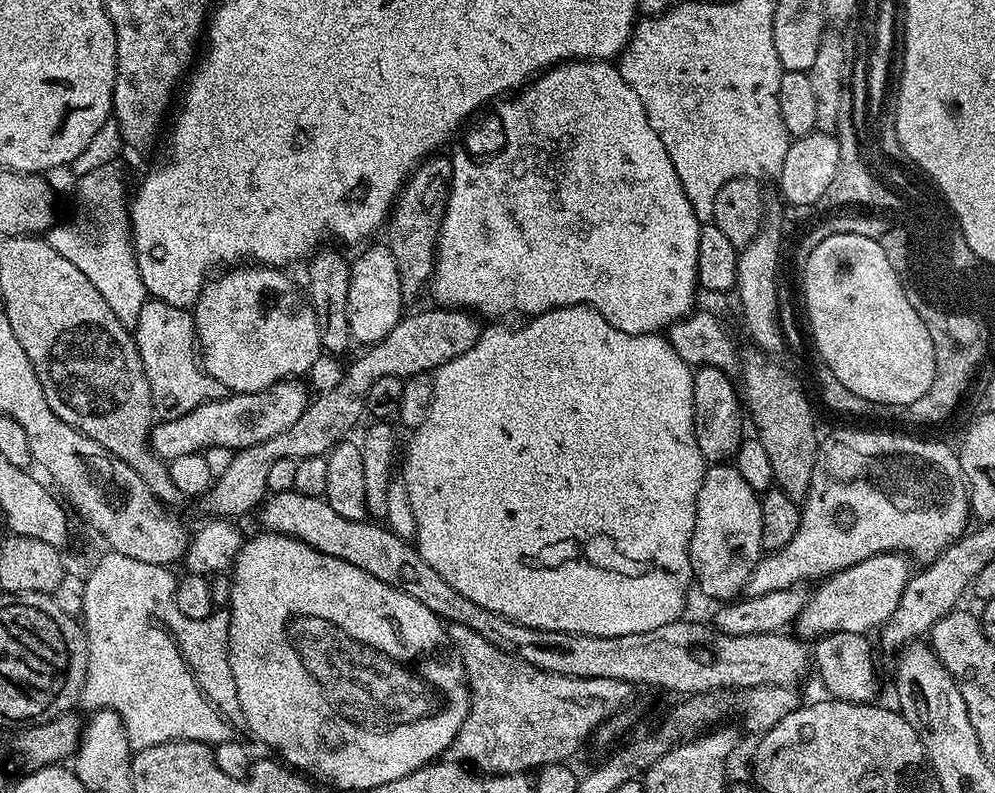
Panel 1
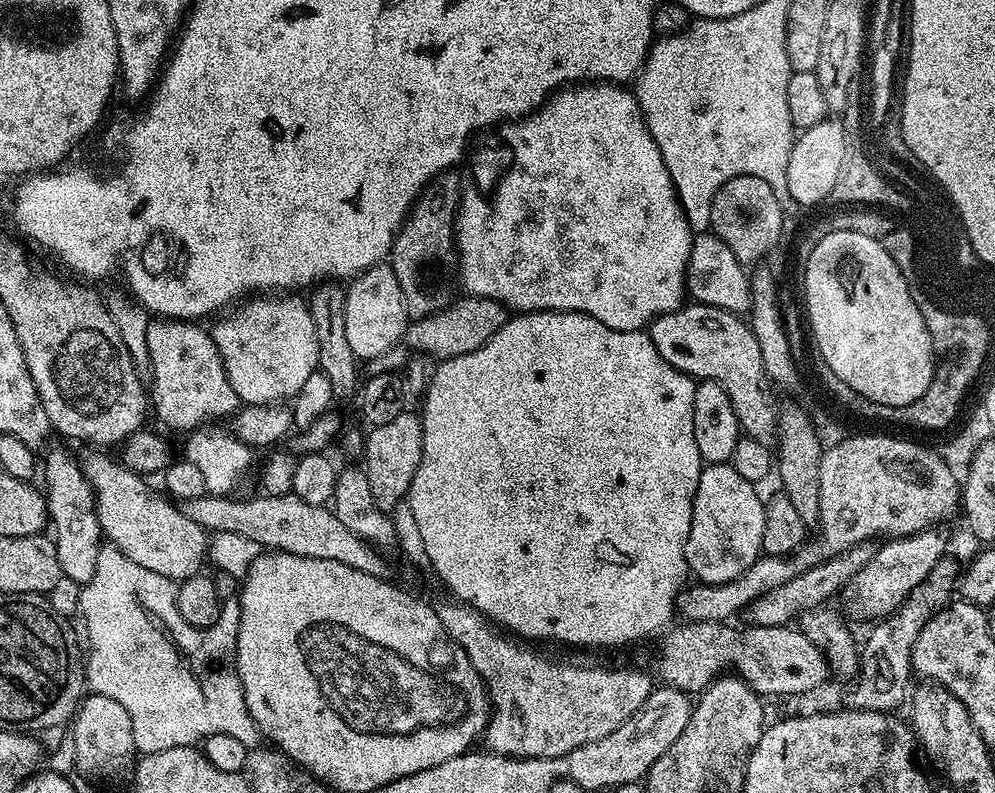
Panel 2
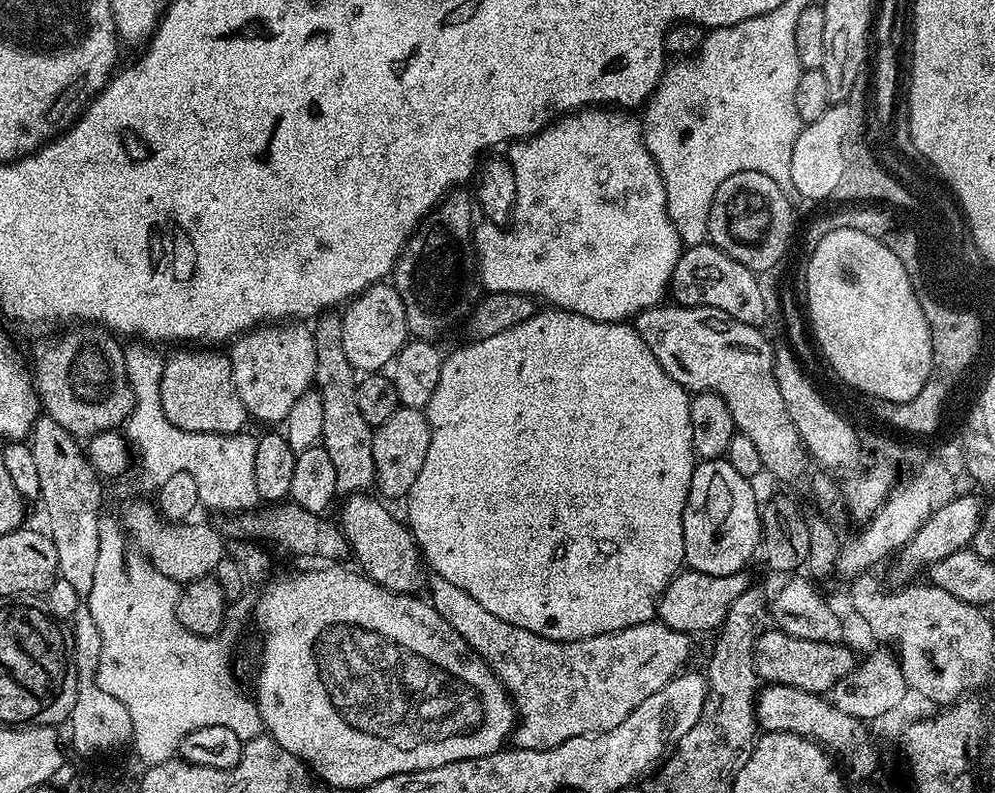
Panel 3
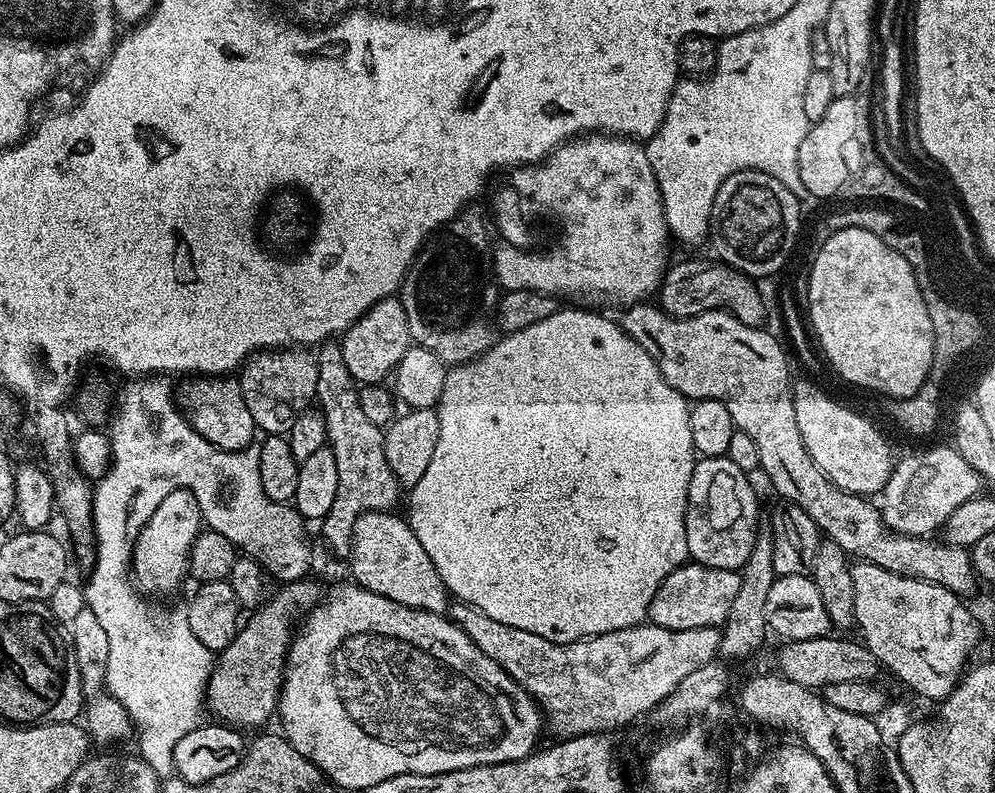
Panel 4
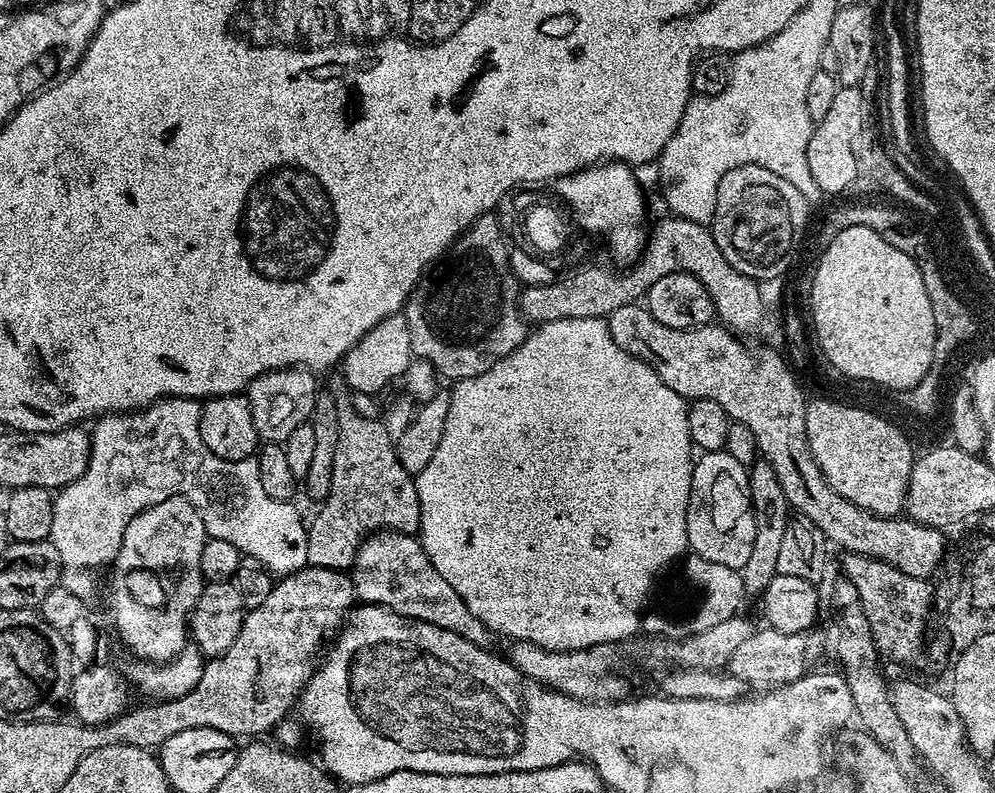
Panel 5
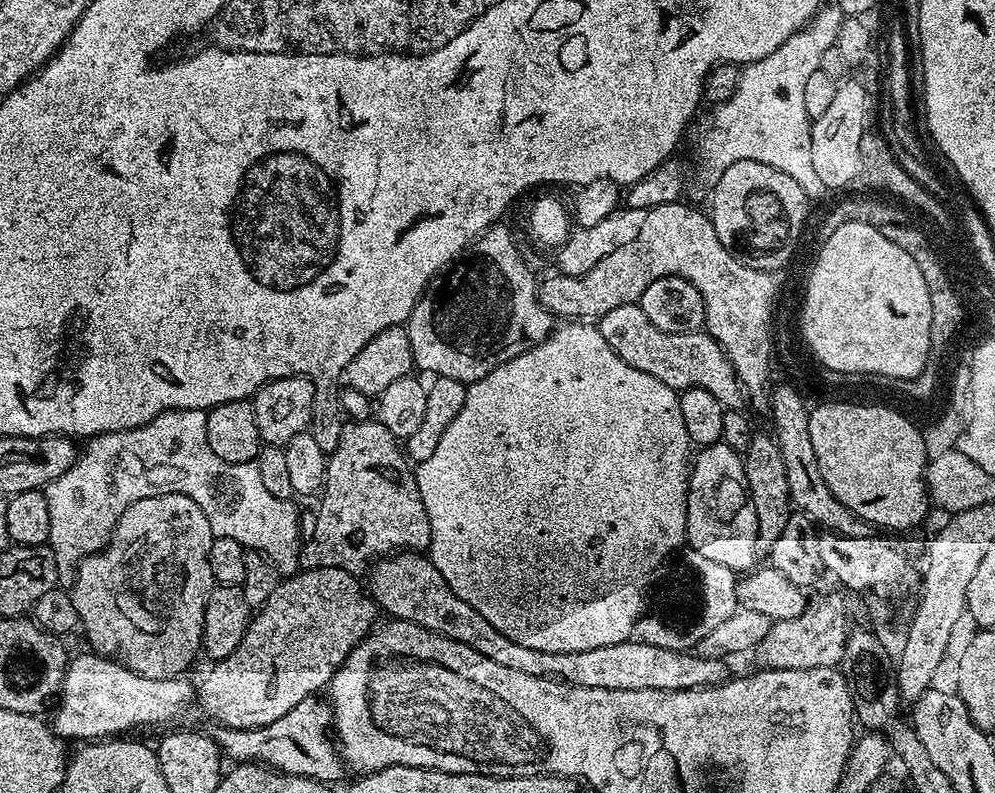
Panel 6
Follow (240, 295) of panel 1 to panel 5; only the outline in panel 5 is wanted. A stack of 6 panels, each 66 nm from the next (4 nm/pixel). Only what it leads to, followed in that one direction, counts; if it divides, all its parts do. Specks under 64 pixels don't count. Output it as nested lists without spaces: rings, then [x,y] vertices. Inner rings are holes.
[[[279,368],[254,378],[246,389],[250,414],[254,418],[254,430],[264,442],[282,442],[298,430],[300,424],[312,419],[315,400],[318,395],[317,377],[307,368]]]

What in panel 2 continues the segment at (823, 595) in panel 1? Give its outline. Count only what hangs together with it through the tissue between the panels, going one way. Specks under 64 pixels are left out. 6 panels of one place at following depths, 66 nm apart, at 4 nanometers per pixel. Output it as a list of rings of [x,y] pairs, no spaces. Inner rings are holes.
[[[935,527],[915,532],[912,536],[888,538],[875,549],[873,557],[858,570],[856,586],[856,612],[860,616],[888,618],[904,603],[904,600],[934,570],[939,560],[945,559],[944,536]]]

